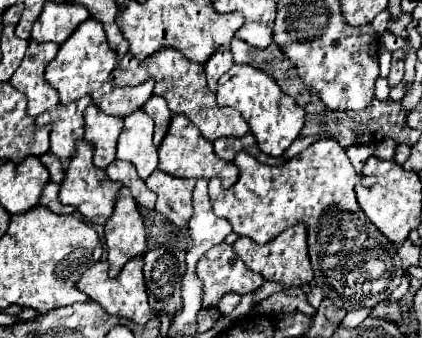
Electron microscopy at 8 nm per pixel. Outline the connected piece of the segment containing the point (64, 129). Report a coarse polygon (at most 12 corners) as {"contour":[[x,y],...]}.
{"contour":[[88,94],[42,112],[36,124],[52,124],[50,152],[70,158],[84,136]]}

